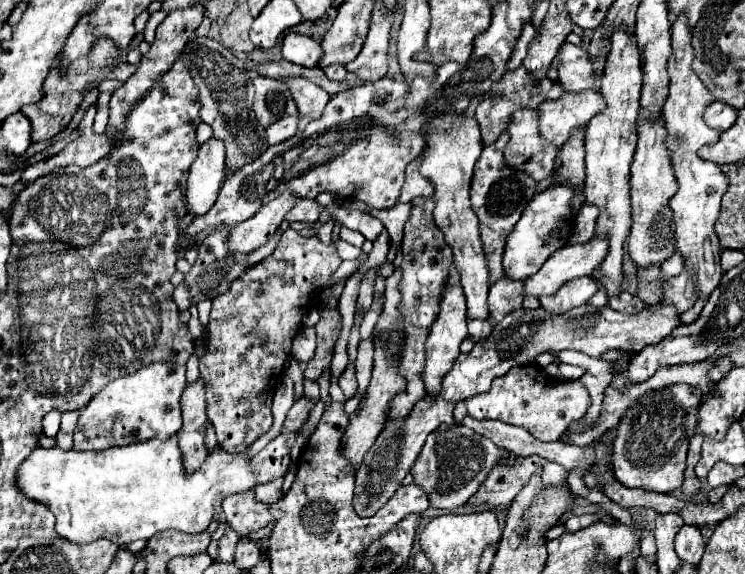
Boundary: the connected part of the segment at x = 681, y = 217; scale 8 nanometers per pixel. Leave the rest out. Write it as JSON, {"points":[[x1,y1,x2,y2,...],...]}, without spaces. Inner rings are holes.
{"points":[[679,14,673,22,671,32,673,54,669,58,669,96,663,104,663,116,667,126,667,148,671,150,671,162,675,170,675,178,679,182,679,192,671,198,669,206,675,218,675,246,677,252,685,256,685,268,691,268,697,278,699,294,711,294,721,280,721,264,719,264,719,238,715,234,715,220,721,210,721,196,727,190,727,178,717,164,709,164,699,158,697,150,705,144,715,144,721,132,707,126,703,120,703,112,709,104,715,102,711,92,701,84,697,74,693,72,693,46,691,46,691,30,687,14]]}

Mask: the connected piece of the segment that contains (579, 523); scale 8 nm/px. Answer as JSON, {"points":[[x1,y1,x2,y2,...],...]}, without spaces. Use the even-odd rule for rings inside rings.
{"points":[[593,514,593,516,569,516,563,526,567,532,575,532,575,530,581,530,581,528,587,528,591,522,597,522,597,520,605,520,605,522,615,522,611,516,599,516,599,514]]}

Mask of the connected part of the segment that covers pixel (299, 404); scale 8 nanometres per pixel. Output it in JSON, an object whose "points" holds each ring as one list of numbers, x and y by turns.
{"points":[[301,396,301,398,291,406,291,410,289,410,289,414,287,414,287,420,285,420,285,424,283,424,285,432,287,432,287,430,295,430,295,432,297,432,297,430,301,428,301,424,307,420,309,412,313,410,313,406,315,406,315,400,307,398,307,396]]}

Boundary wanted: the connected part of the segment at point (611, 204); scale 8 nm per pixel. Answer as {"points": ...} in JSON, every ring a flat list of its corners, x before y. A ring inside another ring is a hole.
{"points":[[621,24,611,36,611,50,601,76,601,94,607,102,607,110,587,124,585,134,585,198,589,204,599,206,599,218,595,234,609,234,609,254,603,264,593,272,607,290,607,296,615,296,621,286,621,256,623,240,631,228,631,206,629,206,629,164,637,146,637,116,639,116,639,96,641,96,641,54,635,36,627,32]]}

